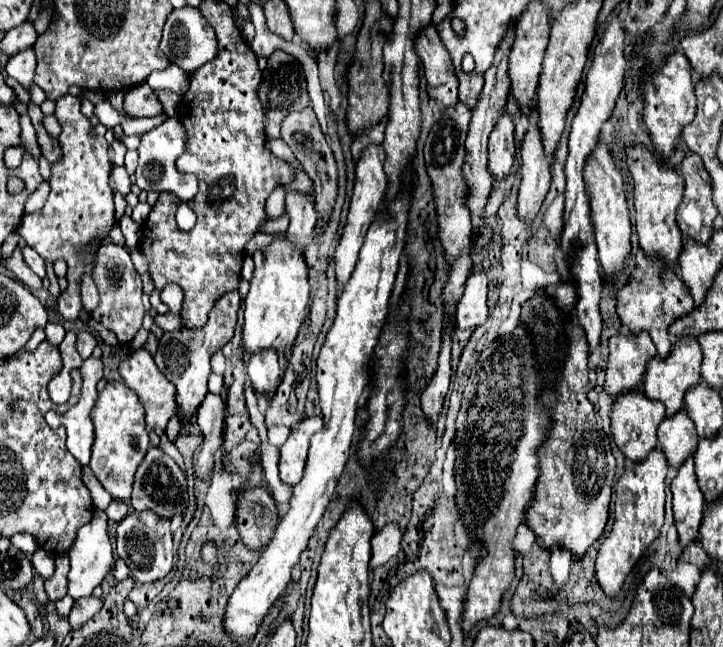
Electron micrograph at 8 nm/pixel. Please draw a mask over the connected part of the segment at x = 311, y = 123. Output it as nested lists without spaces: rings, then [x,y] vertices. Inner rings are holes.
[[[312,106],[304,108],[302,112],[292,112],[284,118],[282,122],[282,140],[292,148],[292,152],[296,154],[296,158],[302,162],[306,174],[314,180],[314,196],[316,196],[316,210],[318,210],[318,216],[320,220],[326,220],[330,216],[330,210],[332,210],[332,204],[334,204],[334,198],[336,198],[336,180],[338,180],[338,174],[336,174],[336,162],[334,162],[334,154],[320,130],[320,124],[316,120],[316,114],[312,110]]]

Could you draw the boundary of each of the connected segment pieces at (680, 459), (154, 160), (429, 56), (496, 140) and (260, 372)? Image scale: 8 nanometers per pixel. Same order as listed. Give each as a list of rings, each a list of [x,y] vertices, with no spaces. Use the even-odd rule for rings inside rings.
[[[680,410],[676,416],[666,418],[658,426],[658,448],[664,452],[670,468],[678,470],[686,458],[696,454],[698,434],[688,418],[686,410]]]
[[[168,118],[160,126],[144,132],[140,138],[140,148],[138,148],[140,160],[138,160],[138,168],[136,168],[136,184],[142,190],[158,190],[158,192],[168,190],[168,192],[174,192],[178,198],[182,198],[181,217],[179,214],[176,222],[178,228],[188,231],[195,225],[196,215],[187,202],[198,192],[198,184],[196,184],[196,178],[194,178],[194,184],[184,184],[188,176],[180,174],[174,166],[176,158],[184,152],[184,146],[186,146],[186,132],[178,118]]]
[[[428,26],[418,42],[416,52],[424,66],[426,76],[426,92],[430,98],[438,100],[444,108],[454,108],[458,102],[458,78],[454,74],[452,60],[436,34],[436,26]]]
[[[504,112],[496,122],[496,128],[492,130],[488,146],[488,170],[494,180],[504,180],[504,176],[510,174],[514,152],[514,124],[512,116]]]
[[[260,352],[248,360],[248,378],[256,396],[264,398],[264,392],[276,392],[280,384],[280,362],[276,352]]]

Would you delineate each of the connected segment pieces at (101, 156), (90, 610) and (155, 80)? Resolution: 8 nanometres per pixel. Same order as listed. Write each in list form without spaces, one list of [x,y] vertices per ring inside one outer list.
[[[60,96],[60,100],[56,100],[56,112],[54,116],[58,118],[60,126],[62,126],[62,132],[58,136],[60,140],[60,146],[62,146],[62,152],[64,152],[64,158],[62,162],[54,164],[52,166],[52,178],[50,178],[50,196],[44,204],[42,210],[34,212],[34,214],[26,214],[22,218],[22,224],[18,228],[18,234],[26,240],[28,246],[32,246],[42,258],[48,258],[48,260],[58,260],[58,258],[64,258],[68,262],[68,288],[60,294],[58,298],[58,310],[64,318],[68,320],[74,320],[78,318],[78,312],[82,308],[82,302],[80,302],[80,276],[84,272],[90,272],[92,270],[92,264],[94,264],[94,252],[98,248],[96,246],[88,246],[88,242],[94,238],[94,236],[106,236],[112,226],[114,226],[114,192],[110,188],[110,170],[112,170],[112,162],[110,162],[110,156],[108,156],[108,142],[106,138],[100,138],[98,134],[92,134],[92,124],[90,120],[80,112],[80,98],[78,96]]]
[[[86,596],[74,602],[72,612],[68,616],[68,622],[72,628],[80,628],[84,622],[88,622],[98,610],[102,608],[102,600],[96,596]]]
[[[170,64],[166,70],[156,70],[146,78],[146,84],[152,90],[172,90],[178,96],[182,96],[188,88],[188,76],[184,76],[182,68],[176,68],[176,64]]]

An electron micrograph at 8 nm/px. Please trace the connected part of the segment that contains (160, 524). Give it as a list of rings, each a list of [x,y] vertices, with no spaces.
[[[132,512],[116,528],[116,552],[130,566],[132,578],[140,584],[164,578],[174,566],[174,548],[170,522],[156,512]]]

